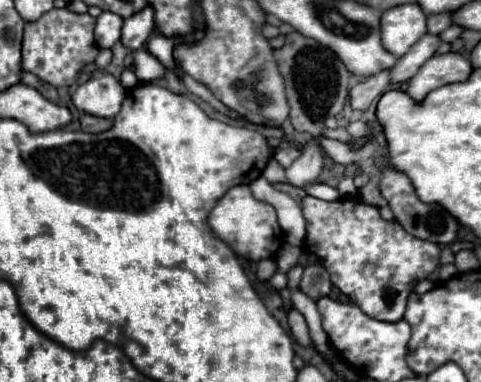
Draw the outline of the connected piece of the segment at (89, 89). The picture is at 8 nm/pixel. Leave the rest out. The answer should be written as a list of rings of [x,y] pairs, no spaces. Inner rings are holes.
[[[100,73],[100,75],[94,75],[92,79],[88,79],[86,83],[82,83],[74,91],[72,101],[78,111],[112,119],[120,111],[124,95],[126,95],[126,91],[120,85],[120,81],[116,81],[108,73]]]

